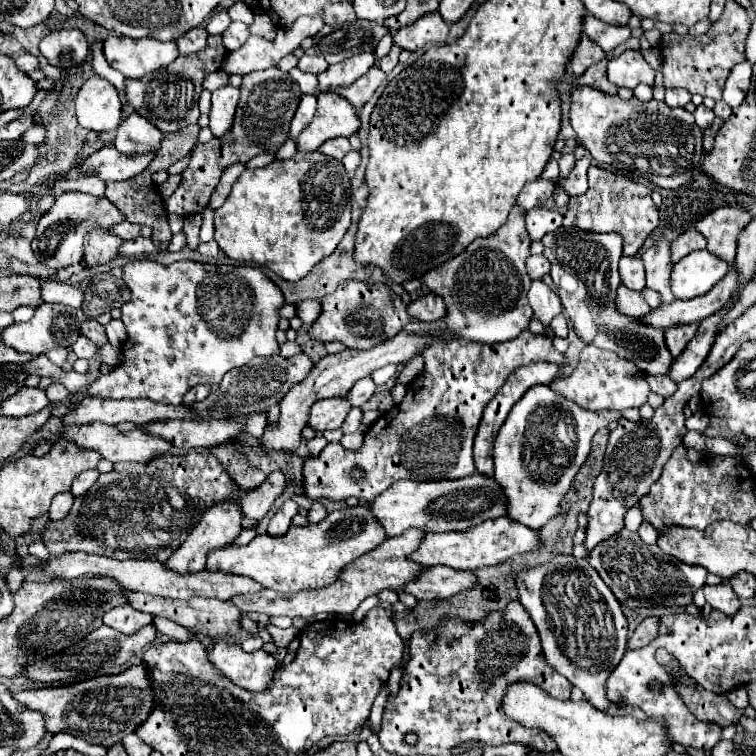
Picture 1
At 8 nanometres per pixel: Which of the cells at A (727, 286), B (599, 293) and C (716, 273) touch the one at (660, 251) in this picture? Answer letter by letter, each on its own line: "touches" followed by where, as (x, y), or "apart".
A: touches (668, 303)
B: apart
C: touches (669, 283)

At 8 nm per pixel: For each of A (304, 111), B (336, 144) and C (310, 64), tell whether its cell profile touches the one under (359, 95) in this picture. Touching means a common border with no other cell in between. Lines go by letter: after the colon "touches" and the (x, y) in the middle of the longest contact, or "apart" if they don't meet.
A: apart
B: apart
C: apart

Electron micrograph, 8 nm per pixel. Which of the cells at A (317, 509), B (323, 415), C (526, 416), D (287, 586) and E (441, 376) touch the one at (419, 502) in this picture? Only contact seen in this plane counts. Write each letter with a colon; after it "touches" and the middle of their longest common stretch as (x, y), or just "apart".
A: apart
B: apart
C: touches (503, 494)
D: touches (375, 520)
E: touches (420, 481)

